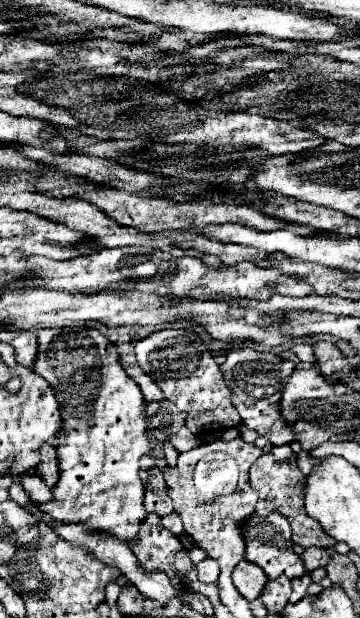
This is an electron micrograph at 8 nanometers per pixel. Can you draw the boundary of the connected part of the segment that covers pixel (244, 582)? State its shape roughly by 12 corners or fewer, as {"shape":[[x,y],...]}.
{"shape":[[243,559],[233,569],[233,583],[247,601],[261,595],[267,575]]}

